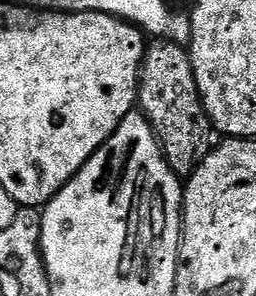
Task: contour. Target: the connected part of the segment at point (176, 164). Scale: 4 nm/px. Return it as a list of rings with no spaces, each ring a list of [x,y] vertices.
[[[155,40],[148,45],[143,71],[139,74],[137,106],[149,120],[159,147],[163,149],[163,158],[173,173],[190,176],[213,148],[213,127],[193,76],[191,55],[180,43]]]

